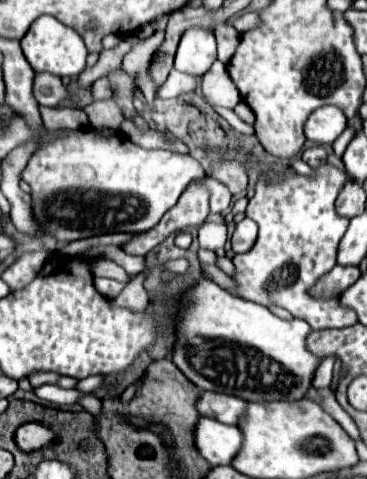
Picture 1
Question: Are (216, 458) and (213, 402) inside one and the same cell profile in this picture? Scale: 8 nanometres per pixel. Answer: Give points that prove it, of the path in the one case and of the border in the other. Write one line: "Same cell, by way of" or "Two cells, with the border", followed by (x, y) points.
Two cells, with the border (201, 416), (209, 417), (210, 419), (219, 421), (220, 423), (225, 423), (226, 425), (238, 426)

